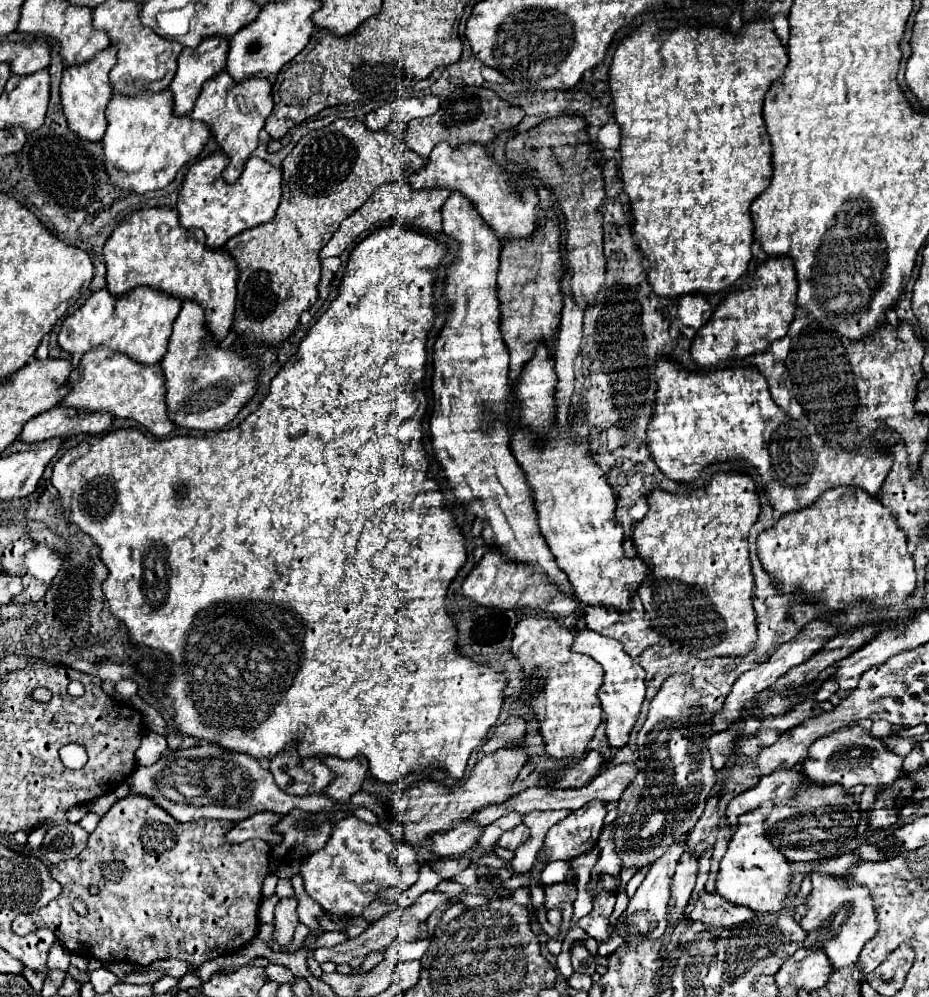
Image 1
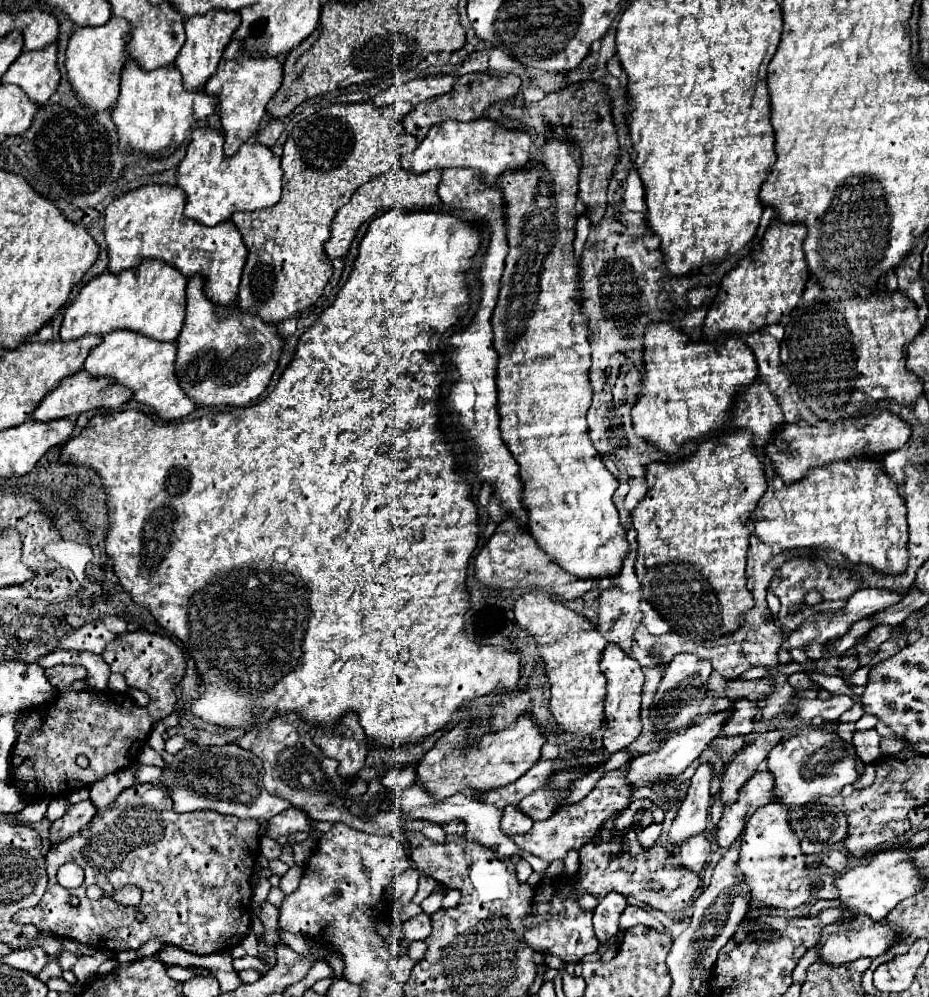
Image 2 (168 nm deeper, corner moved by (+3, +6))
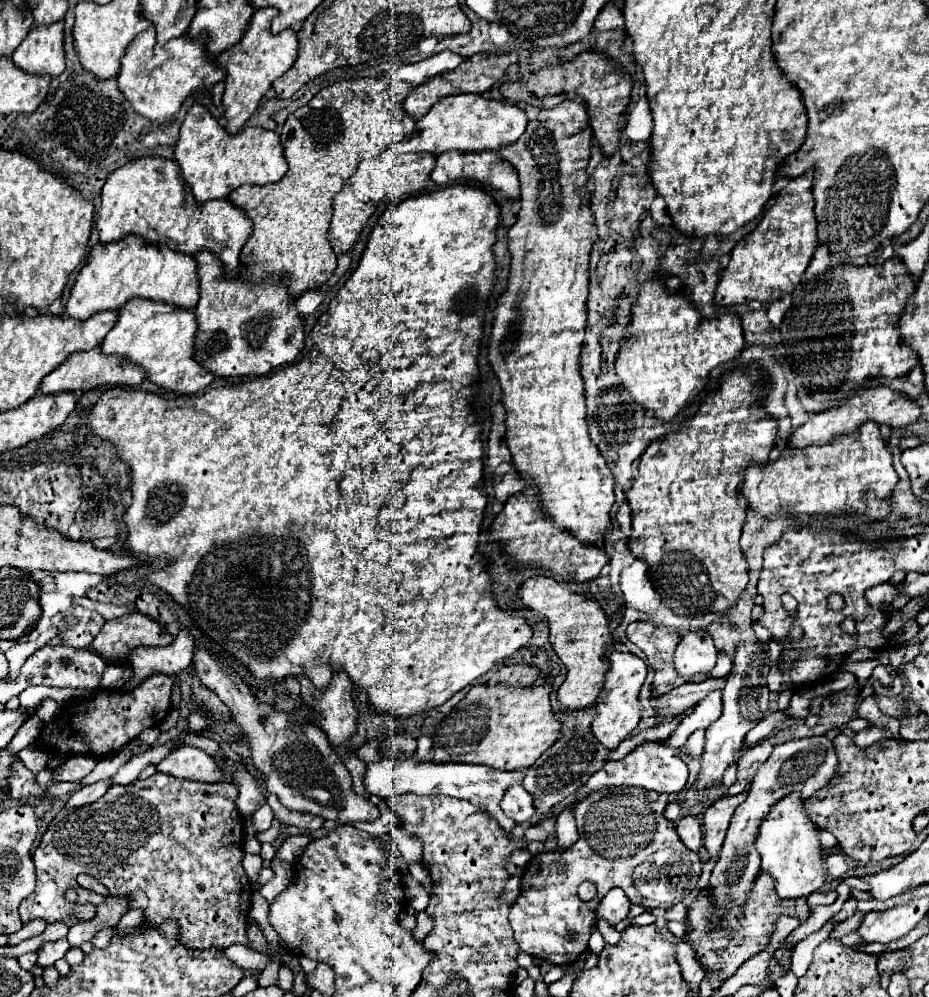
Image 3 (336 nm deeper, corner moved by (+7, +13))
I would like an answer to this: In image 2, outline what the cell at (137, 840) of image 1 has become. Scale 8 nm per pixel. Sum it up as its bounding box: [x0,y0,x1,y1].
[13,785,261,957]

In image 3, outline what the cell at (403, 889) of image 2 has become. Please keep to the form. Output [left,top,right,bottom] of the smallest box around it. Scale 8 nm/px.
[393,828,423,862]

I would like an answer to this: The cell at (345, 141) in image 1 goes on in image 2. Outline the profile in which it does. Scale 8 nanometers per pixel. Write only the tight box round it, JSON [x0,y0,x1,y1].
[231,101,417,323]

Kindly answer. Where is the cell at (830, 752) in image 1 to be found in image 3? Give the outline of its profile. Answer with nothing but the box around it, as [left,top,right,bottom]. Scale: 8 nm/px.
[711,736,837,908]

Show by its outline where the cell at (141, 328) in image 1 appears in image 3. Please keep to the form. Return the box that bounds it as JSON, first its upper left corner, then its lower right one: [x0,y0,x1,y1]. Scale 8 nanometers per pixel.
[67,234,199,320]

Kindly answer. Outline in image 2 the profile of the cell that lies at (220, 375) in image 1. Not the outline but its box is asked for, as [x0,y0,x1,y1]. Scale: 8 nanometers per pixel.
[175,277,281,407]

